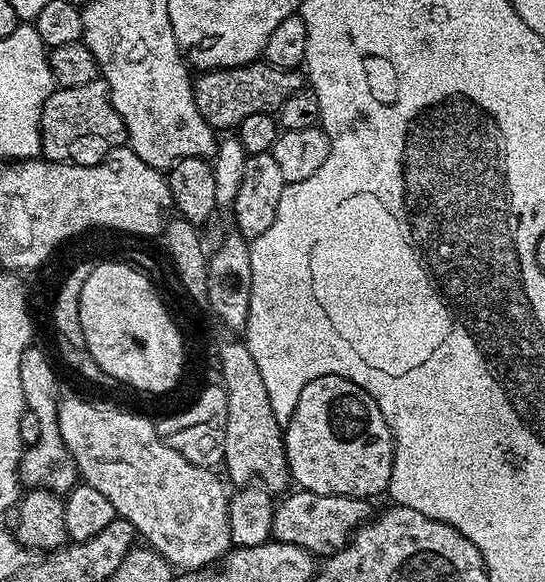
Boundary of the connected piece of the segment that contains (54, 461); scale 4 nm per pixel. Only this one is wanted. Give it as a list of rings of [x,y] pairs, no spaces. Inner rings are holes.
[[[34,344],[26,350],[19,378],[25,393],[25,405],[31,412],[35,412],[40,421],[40,437],[35,444],[24,447],[21,451],[21,462],[17,465],[17,476],[21,479],[22,487],[39,490],[55,490],[68,492],[78,485],[79,475],[77,465],[67,448],[63,444],[63,432],[59,432],[59,397],[61,386],[57,383],[57,370],[49,363],[49,358]]]

